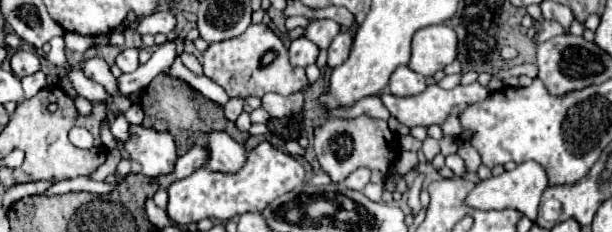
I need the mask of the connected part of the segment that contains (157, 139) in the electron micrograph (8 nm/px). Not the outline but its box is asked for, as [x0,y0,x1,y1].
[124,125,178,177]

